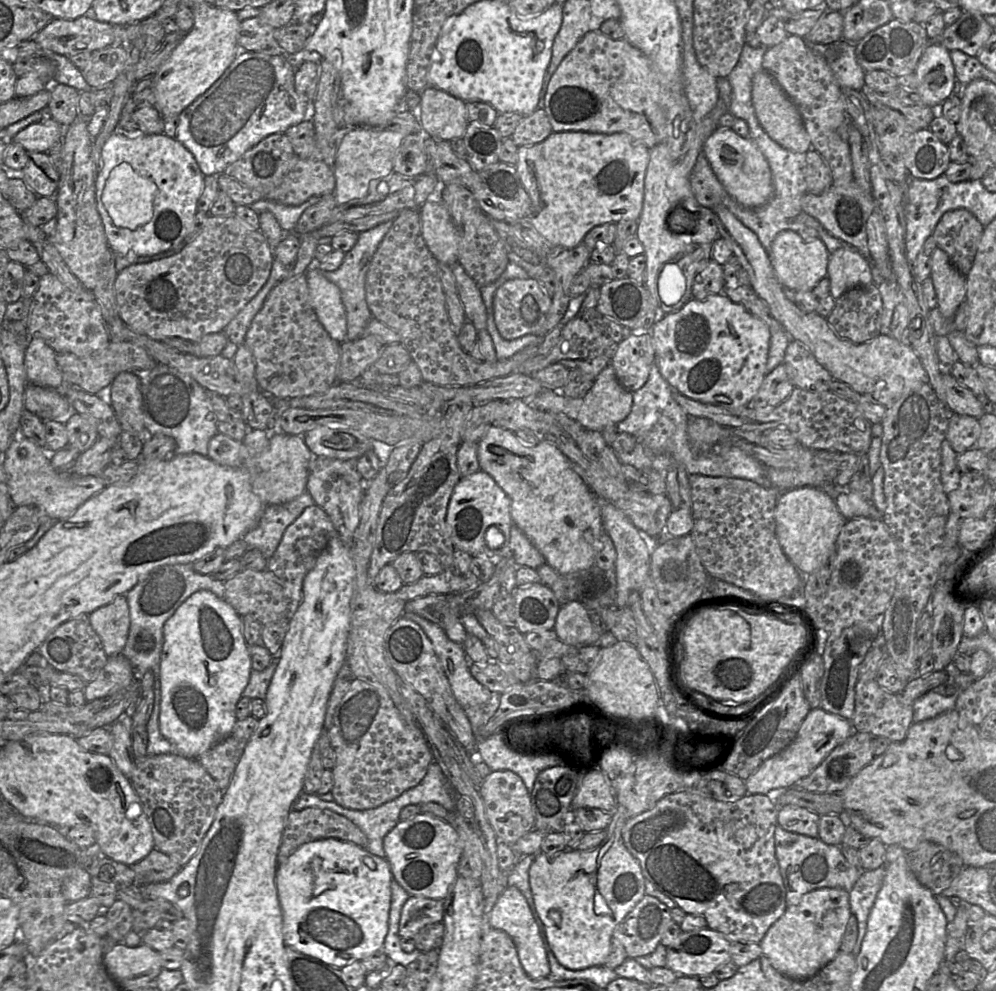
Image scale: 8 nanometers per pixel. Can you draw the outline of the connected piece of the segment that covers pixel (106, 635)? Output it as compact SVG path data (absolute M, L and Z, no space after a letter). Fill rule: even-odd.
M118 595L106 606L89 615L89 621L100 637L108 657L122 653L130 627L129 607L125 595Z

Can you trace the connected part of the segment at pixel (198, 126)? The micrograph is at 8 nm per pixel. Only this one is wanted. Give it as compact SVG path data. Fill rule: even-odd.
M240 51L221 77L178 115L179 126L175 139L192 153L204 176L222 174L228 165L265 137L285 133L290 127L310 117L311 103L295 89L295 71L283 55Z

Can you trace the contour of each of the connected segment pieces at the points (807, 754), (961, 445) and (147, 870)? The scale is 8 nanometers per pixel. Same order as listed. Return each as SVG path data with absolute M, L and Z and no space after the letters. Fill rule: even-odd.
M820 707L810 709L794 739L782 751L763 761L744 780L747 794L767 794L772 789L796 786L797 782L808 776L837 745L856 732L858 731L854 730L851 720L829 713Z
M951 414L946 439L953 451L961 454L975 447L980 430L979 419L968 415Z
M154 849L141 861L132 866L136 884L164 882L174 877L182 868L169 855Z

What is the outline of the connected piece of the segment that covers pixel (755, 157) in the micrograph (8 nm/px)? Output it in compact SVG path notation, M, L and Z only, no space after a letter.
M718 127L706 140L703 152L718 180L739 204L755 208L770 201L774 192L771 170L750 138L743 138L732 129Z

